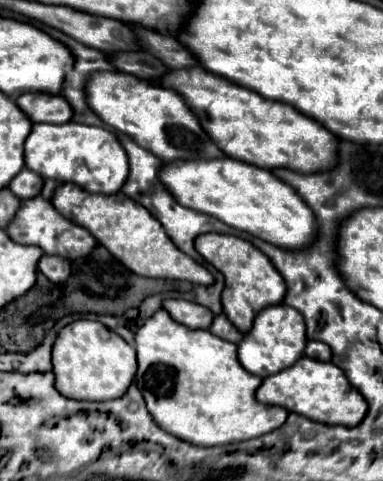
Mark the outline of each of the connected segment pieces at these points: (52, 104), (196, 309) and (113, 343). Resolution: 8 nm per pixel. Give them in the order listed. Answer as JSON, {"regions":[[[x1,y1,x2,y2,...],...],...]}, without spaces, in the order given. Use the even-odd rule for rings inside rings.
{"regions":[[[20,95,16,105,28,115,32,123,68,123,72,107,60,95]],[[166,299,162,307,176,319,178,323,192,327,192,329,208,329,214,315,210,309,194,303,194,301,184,301,184,299]],[[78,319,62,327,52,347,52,367,56,375,56,389,64,397,82,401,108,401,124,395,136,373,136,351,108,331,100,321]]]}

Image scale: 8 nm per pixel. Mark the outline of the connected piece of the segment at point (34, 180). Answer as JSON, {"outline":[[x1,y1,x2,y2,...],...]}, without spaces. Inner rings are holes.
{"outline":[[22,169,22,171,10,181,8,189,10,189,18,199,30,199,30,197,36,197,36,195,42,191,42,187,44,187,44,179,40,179,40,189,38,189,38,177,40,177,40,175,32,173,32,171,28,171,28,169]]}

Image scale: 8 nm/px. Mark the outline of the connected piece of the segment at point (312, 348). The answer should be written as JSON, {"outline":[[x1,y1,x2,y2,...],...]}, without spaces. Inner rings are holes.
{"outline":[[308,341,306,355,312,357,312,359,320,359,320,361,330,361,332,359,330,347,326,343,322,343,322,341]]}

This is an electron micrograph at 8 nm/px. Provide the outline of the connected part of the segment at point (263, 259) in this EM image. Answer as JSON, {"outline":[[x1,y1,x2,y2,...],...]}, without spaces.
{"outline":[[204,233,196,237,194,241,196,251,212,263,222,275,224,275,224,291,222,291,222,313,242,331,250,331,254,317,258,311,272,303,280,303,284,299,284,279,280,279,280,273,272,267,270,259,256,251,252,243,232,237,232,235,222,235,222,233]]}

